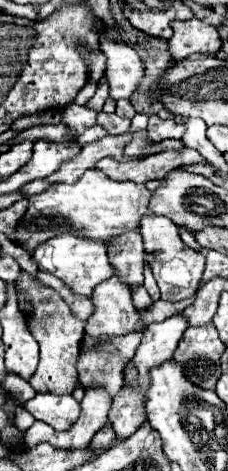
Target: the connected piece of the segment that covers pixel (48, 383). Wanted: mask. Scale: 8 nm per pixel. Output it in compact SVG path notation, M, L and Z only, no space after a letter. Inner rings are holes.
M19 272L17 288L21 294L29 298L29 312L27 312L27 324L41 348L41 360L39 368L33 376L33 388L35 392L51 392L51 394L73 394L75 386L79 384L79 372L77 372L77 362L81 354L81 342L85 336L85 320L79 320L71 314L69 306L59 298L59 294L51 288L45 286L43 282L35 280L27 272Z

